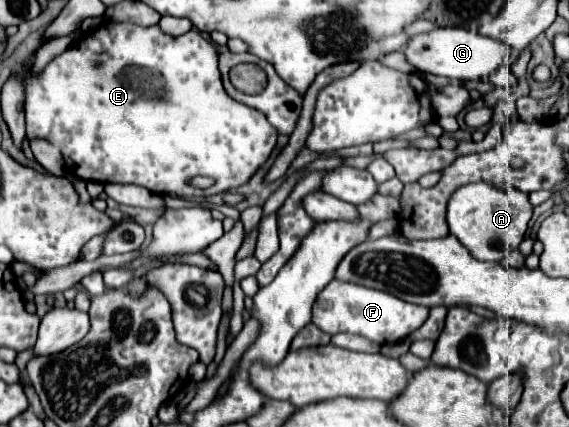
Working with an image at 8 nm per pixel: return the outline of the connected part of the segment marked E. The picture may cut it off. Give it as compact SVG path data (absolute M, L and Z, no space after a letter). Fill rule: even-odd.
M106 19L104 25L54 57L40 73L34 73L32 67L24 73L26 137L56 145L62 151L66 171L84 181L132 183L158 195L186 199L208 197L244 185L270 157L278 139L260 111L228 97L218 71L218 53L196 29L172 37L158 25L140 27ZM196 175L214 179L214 185L208 189L190 187L188 179Z

